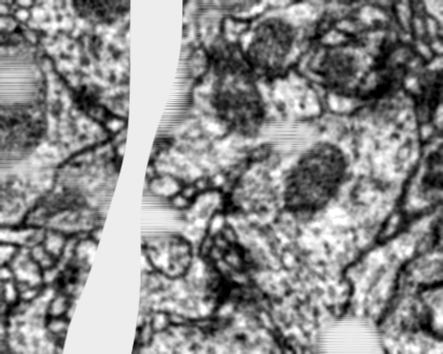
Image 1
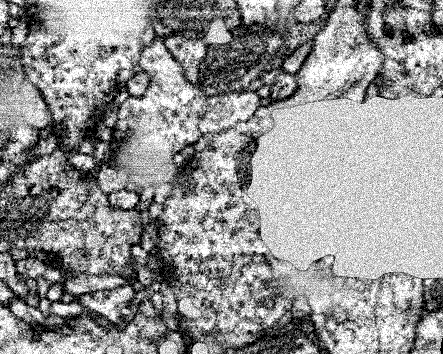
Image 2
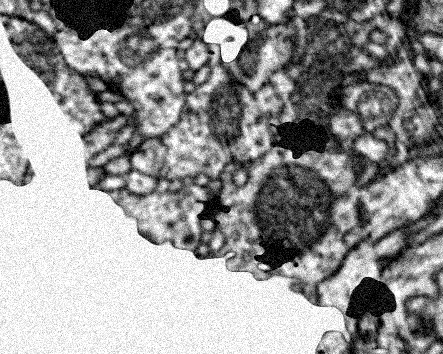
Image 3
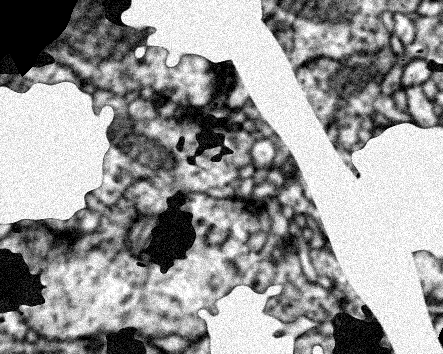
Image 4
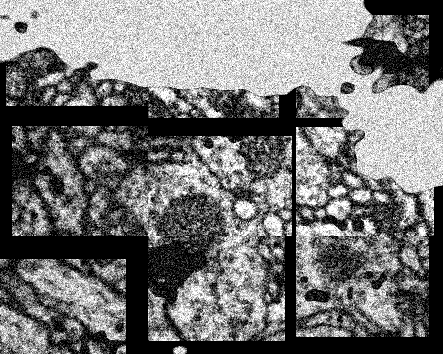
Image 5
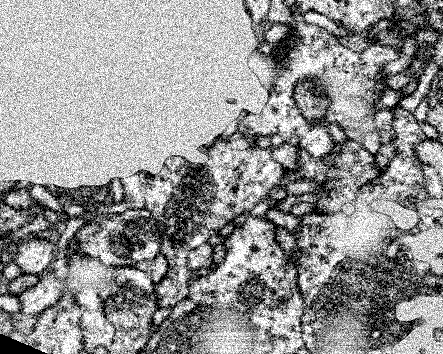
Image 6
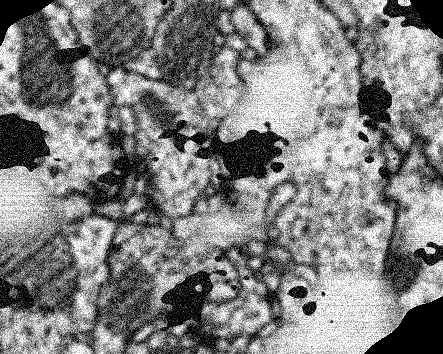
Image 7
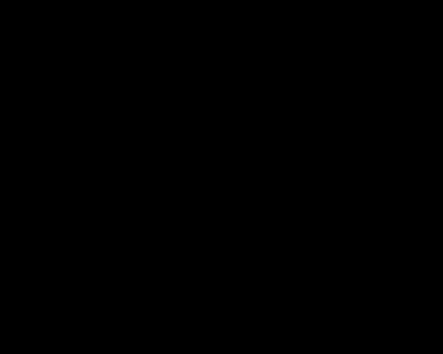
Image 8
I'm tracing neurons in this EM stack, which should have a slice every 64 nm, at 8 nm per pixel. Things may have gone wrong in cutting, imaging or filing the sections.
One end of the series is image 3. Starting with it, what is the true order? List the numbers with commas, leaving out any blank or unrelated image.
3, 5, 6, 1, 4, 7, 2

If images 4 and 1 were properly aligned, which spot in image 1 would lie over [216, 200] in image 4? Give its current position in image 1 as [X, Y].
[249, 170]

